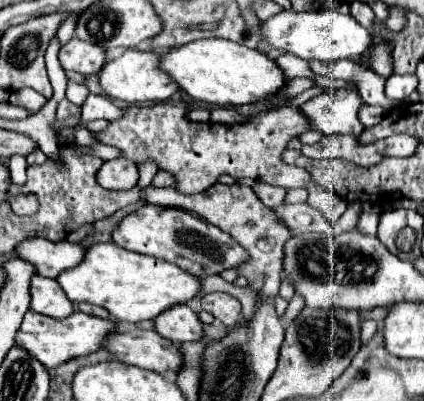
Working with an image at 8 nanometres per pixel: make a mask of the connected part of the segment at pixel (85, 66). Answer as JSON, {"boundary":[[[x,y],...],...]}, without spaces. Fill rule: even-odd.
{"boundary":[[[74,37],[60,49],[60,65],[64,71],[76,71],[82,75],[96,75],[106,63],[106,49],[100,45],[86,43]]]}

